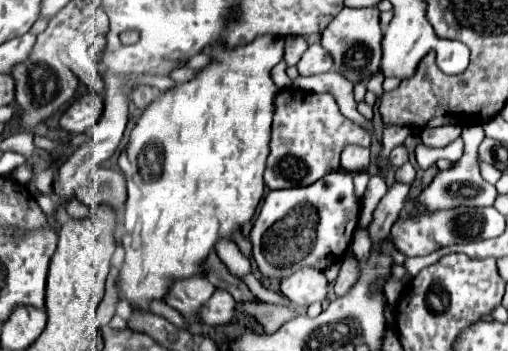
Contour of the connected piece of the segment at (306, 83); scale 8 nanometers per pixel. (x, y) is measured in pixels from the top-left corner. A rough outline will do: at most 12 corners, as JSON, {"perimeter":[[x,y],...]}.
{"perimeter":[[338,72],[298,76],[298,90],[334,94],[342,114],[372,134],[356,110],[352,82]]}

